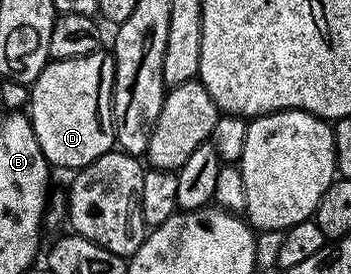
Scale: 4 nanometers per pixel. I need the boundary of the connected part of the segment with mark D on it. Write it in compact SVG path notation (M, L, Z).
M97 51L90 55L82 55L74 59L55 59L49 60L44 66L43 71L38 75L36 81L30 85L30 116L32 118L32 126L34 127L34 135L38 139L38 143L42 147L42 155L47 159L49 166L60 169L72 169L71 171L79 171L87 167L90 163L94 163L94 159L98 159L102 155L113 152L116 145L116 126L112 120L112 93L116 89L116 59L111 52Z

